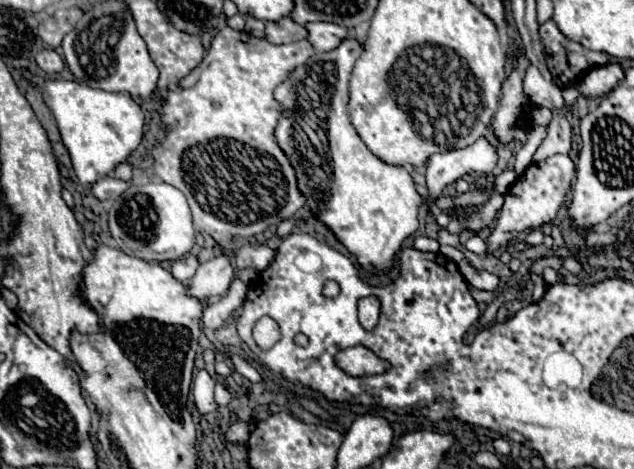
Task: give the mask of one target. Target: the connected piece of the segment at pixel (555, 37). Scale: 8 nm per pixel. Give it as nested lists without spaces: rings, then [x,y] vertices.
[[[554,20],[540,24],[538,34],[542,40],[548,70],[558,88],[580,82],[580,78],[594,66],[612,62],[612,56],[608,56],[606,52],[594,52],[584,48],[582,44],[576,44],[574,40],[568,40],[556,28]]]

